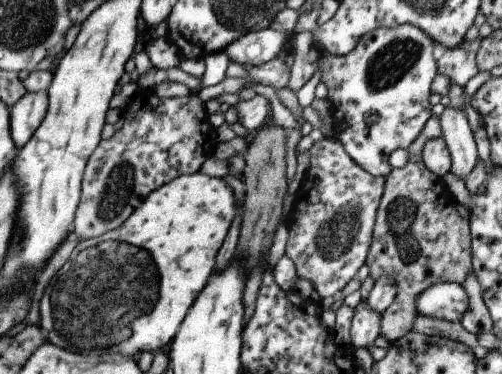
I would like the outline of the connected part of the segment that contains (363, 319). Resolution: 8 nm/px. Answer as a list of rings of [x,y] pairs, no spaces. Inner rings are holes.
[[[362,299],[353,309],[348,342],[354,348],[368,348],[380,333],[380,313],[371,309]]]

